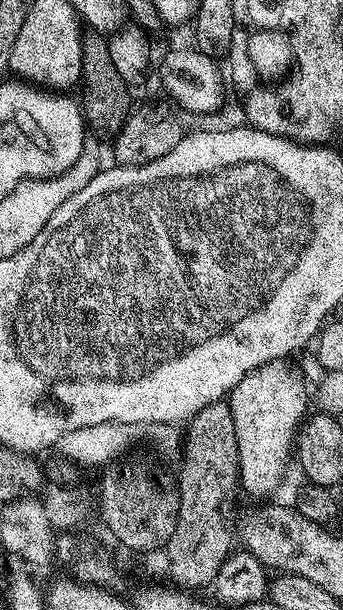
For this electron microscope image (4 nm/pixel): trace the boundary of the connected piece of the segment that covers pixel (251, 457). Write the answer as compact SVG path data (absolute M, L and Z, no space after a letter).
M288 359L271 361L250 371L226 397L230 415L234 419L234 439L238 439L238 485L241 490L244 488L256 499L262 499L264 487L270 495L270 487L274 487L274 483L282 483L278 475L286 475L289 472L288 457L290 461L295 436L300 422L309 412L304 377L292 363Z

